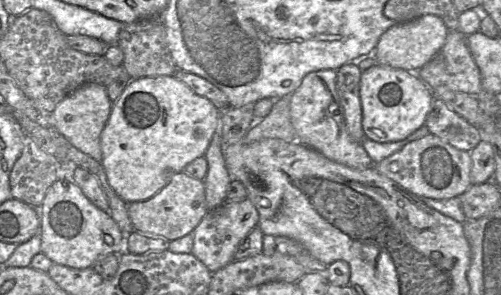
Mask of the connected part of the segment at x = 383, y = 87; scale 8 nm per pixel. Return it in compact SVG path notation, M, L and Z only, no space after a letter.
M377 63L361 74L360 100L365 136L378 143L391 143L404 140L425 125L434 96L415 72Z

